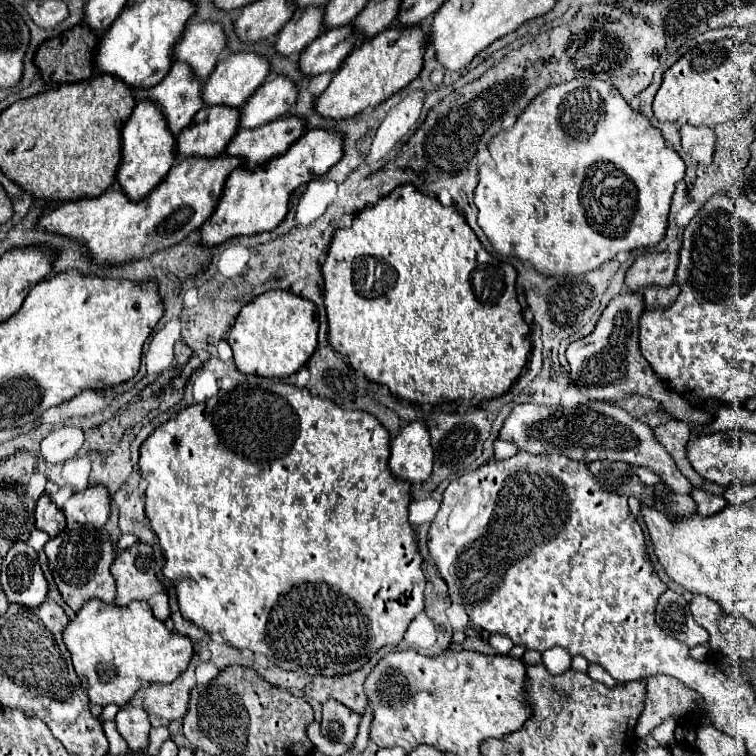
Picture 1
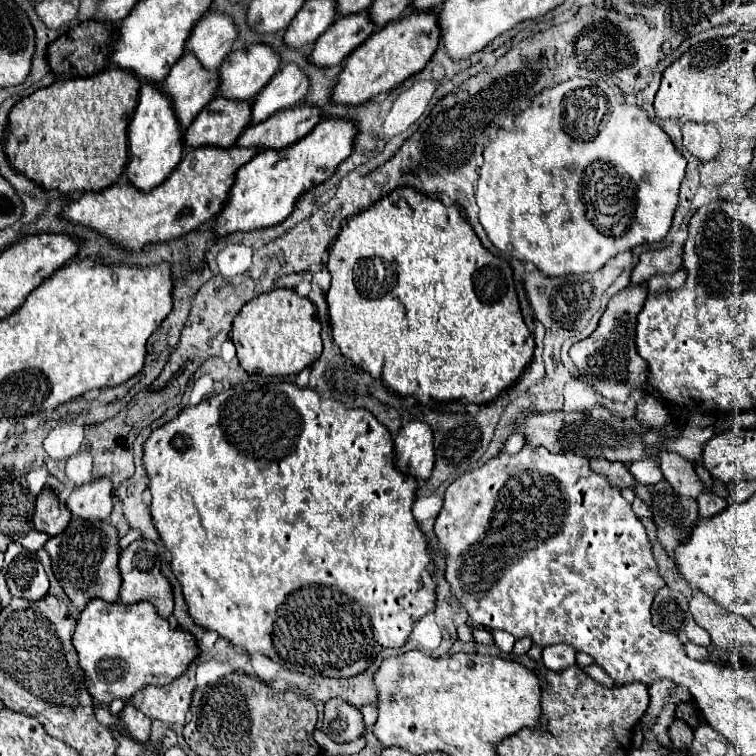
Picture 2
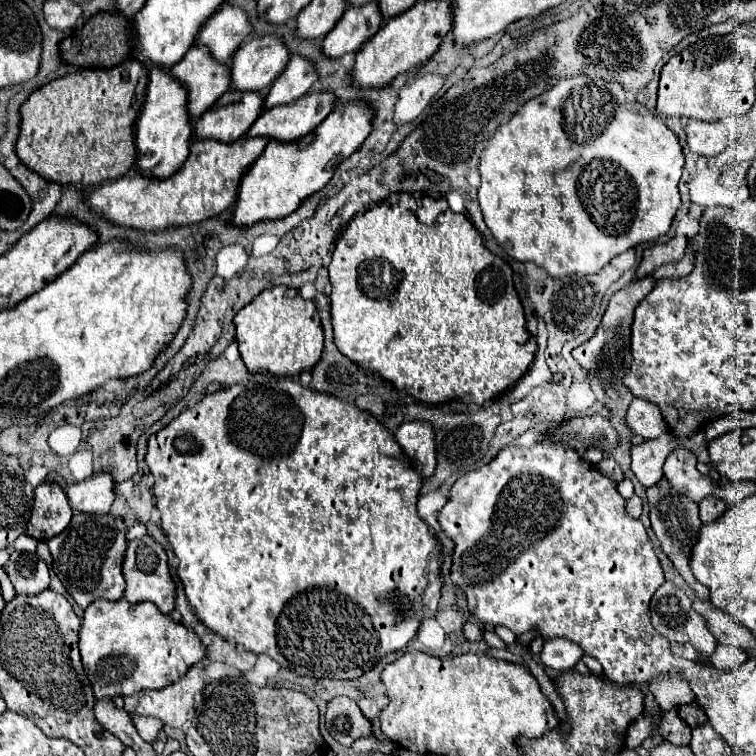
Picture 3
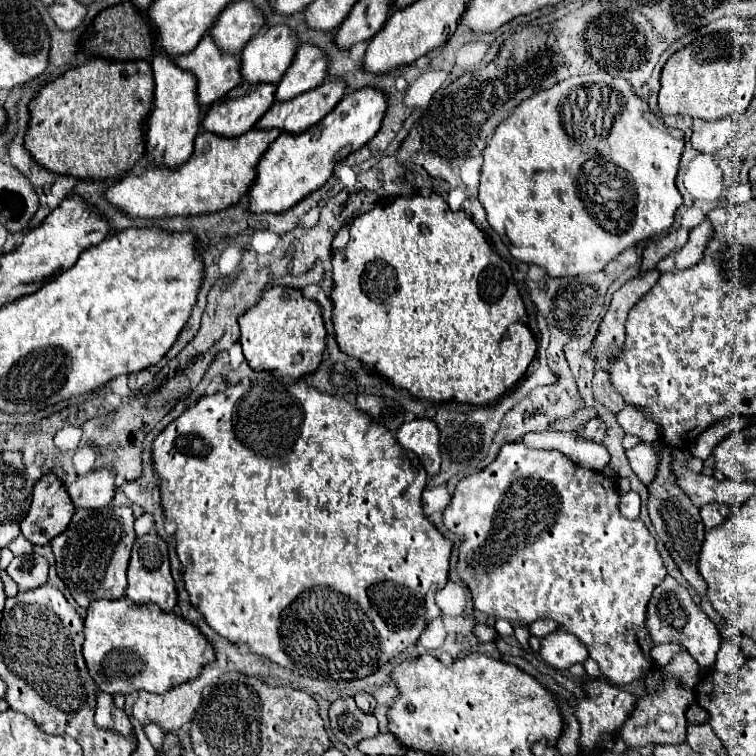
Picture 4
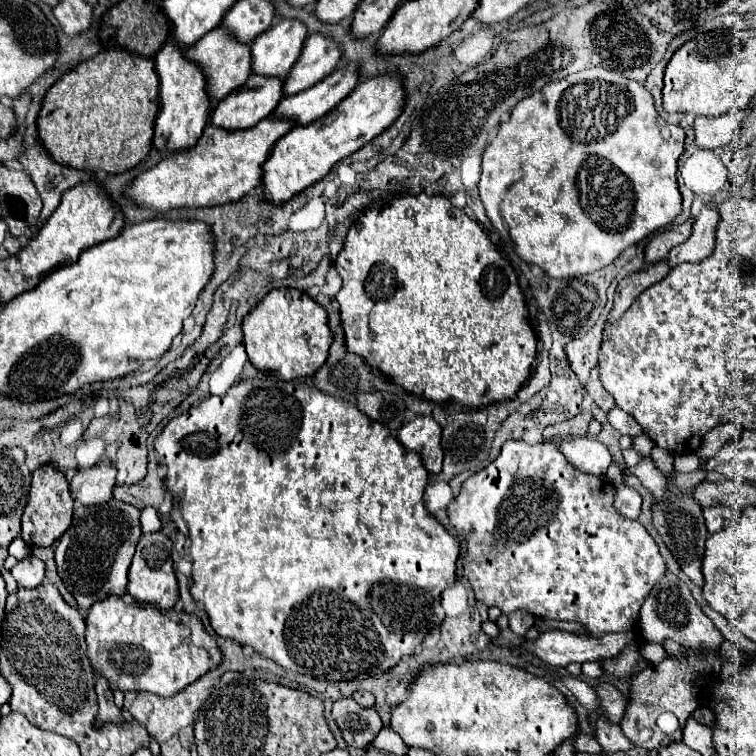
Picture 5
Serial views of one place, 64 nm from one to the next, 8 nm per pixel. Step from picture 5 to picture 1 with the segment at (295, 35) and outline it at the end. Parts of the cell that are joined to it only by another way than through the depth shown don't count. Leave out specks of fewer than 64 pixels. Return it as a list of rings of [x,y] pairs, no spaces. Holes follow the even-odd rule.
[[[238,52],[222,58],[214,72],[208,76],[208,80],[202,86],[202,102],[208,106],[228,106],[228,108],[240,108],[244,102],[252,96],[252,92],[262,84],[262,80],[268,76],[268,62],[252,52]]]

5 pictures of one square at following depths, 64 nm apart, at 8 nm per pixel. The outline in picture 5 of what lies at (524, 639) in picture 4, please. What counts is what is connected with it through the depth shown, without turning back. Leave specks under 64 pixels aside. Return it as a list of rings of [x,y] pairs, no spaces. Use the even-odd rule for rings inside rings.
[[[517,610],[508,616],[509,627],[512,631],[521,638],[525,638],[527,631],[534,625],[535,618],[524,612],[523,610]]]

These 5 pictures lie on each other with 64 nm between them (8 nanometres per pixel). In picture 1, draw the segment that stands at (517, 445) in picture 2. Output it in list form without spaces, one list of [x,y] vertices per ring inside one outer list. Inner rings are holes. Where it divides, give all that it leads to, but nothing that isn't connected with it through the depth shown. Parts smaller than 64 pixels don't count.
[[[496,440],[496,442],[494,442],[494,454],[492,454],[490,462],[498,462],[498,460],[504,460],[504,458],[510,458],[510,456],[514,456],[516,452],[518,452],[518,450],[516,450],[514,444],[504,442],[504,440]]]

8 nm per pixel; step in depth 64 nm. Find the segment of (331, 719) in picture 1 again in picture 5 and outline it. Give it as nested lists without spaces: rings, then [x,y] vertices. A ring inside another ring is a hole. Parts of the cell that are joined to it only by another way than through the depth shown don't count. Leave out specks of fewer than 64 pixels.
[[[354,698],[336,700],[332,706],[332,718],[338,724],[342,738],[348,746],[366,748],[368,742],[382,730],[380,716],[374,708],[362,708],[354,702]]]

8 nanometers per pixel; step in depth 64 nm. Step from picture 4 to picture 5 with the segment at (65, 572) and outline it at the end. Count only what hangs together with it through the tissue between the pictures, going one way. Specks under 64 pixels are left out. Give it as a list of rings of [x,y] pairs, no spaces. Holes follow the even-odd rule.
[[[110,500],[104,506],[78,506],[70,528],[56,542],[58,576],[82,610],[108,596],[122,596],[128,584],[128,568],[140,538],[140,510]]]

